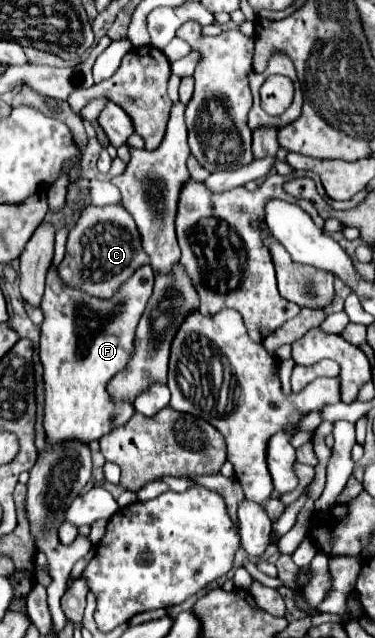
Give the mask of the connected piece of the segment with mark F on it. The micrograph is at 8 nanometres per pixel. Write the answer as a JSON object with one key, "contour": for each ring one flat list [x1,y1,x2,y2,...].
{"contour":[[50,266,46,276,46,292,42,296,42,340,40,360,44,366,44,428,50,444,62,440,100,440,104,434,126,424,134,414,132,404,112,402,106,392,106,384,118,374,130,360,134,350,136,324,152,294,154,272,150,266,138,268,130,280,126,280,116,296,108,300,96,300,80,290,68,288,58,276,58,268]]}

